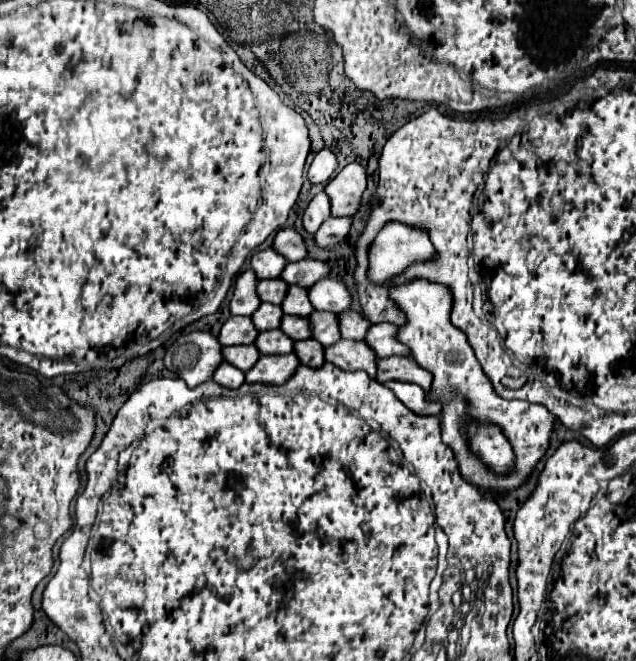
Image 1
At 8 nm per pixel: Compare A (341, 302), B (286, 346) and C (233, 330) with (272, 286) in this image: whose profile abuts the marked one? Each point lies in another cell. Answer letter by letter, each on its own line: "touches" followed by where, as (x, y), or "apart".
A: apart
B: apart
C: apart

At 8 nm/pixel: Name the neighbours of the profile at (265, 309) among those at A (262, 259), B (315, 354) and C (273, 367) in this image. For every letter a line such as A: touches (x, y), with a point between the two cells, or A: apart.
A: apart
B: apart
C: apart

